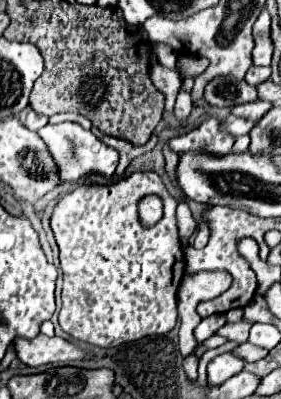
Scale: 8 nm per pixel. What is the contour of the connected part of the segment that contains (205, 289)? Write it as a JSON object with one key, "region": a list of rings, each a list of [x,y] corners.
{"region":[[[197,272],[197,274],[183,274],[179,290],[177,290],[177,304],[179,304],[179,348],[183,358],[193,354],[197,348],[197,340],[193,338],[193,328],[201,322],[197,314],[197,304],[205,295],[205,300],[219,296],[231,284],[231,276],[227,272]]]}

